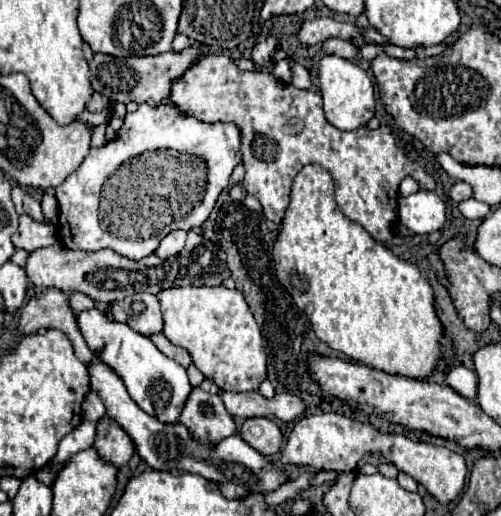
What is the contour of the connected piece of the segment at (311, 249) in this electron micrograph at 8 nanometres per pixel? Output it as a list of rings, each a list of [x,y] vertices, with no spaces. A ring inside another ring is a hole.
[[[315,163],[305,165],[295,177],[289,197],[291,201],[273,247],[275,275],[293,297],[295,305],[307,313],[315,335],[331,349],[341,351],[367,367],[413,379],[427,377],[435,369],[443,329],[433,309],[433,291],[419,269],[413,263],[395,257],[361,225],[349,221],[337,209],[333,199],[333,179],[327,169]]]

